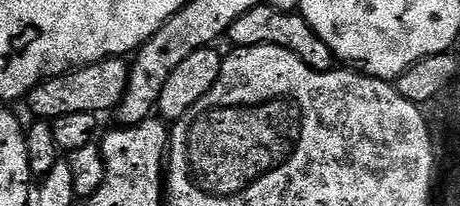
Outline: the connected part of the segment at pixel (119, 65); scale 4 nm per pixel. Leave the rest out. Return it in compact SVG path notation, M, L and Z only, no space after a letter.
M106 58L103 62L94 62L92 66L81 66L59 74L56 78L46 78L32 88L25 99L25 105L39 120L73 116L73 112L102 115L103 110L114 111L119 107L127 91L130 75L130 65L123 58Z

